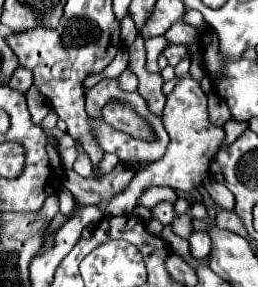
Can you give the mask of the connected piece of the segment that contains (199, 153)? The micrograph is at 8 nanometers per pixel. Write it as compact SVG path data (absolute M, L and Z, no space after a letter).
M183 59L175 67L175 77L177 77L175 89L167 95L167 103L163 109L163 123L165 123L165 131L169 133L167 151L159 161L153 161L135 173L129 187L123 193L115 195L107 203L107 207L105 207L107 215L129 215L133 211L137 199L141 197L141 193L153 185L155 187L173 187L183 193L199 187L203 177L209 171L209 159L217 153L219 145L225 139L223 127L215 127L209 121L207 95L203 93L201 85L197 81L193 81L189 75L189 59Z

